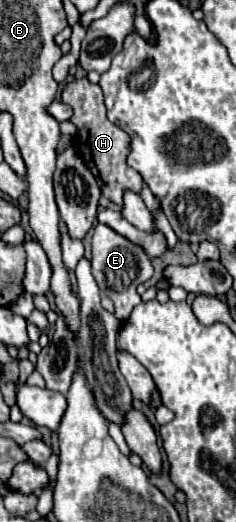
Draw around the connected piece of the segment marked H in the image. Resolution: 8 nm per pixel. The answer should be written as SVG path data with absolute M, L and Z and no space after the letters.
M87 77L79 79L79 81L75 79L75 81L65 85L65 89L61 93L61 101L73 107L71 121L79 129L79 135L75 139L77 149L81 151L81 155L87 157L87 167L93 171L95 179L99 181L103 195L109 197L113 203L121 205L121 195L123 195L125 189L139 193L143 179L135 169L131 169L127 165L127 157L129 157L129 151L131 151L131 139L121 127L117 127L115 123L111 123L107 119L107 109L105 109L105 103L103 103L101 87L89 83Z

